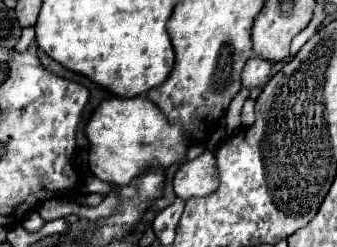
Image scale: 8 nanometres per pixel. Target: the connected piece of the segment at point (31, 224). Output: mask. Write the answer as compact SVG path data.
M30 211L30 213L24 217L22 225L24 225L26 231L38 231L38 229L44 225L44 221L42 221L42 217L40 217L36 211Z

